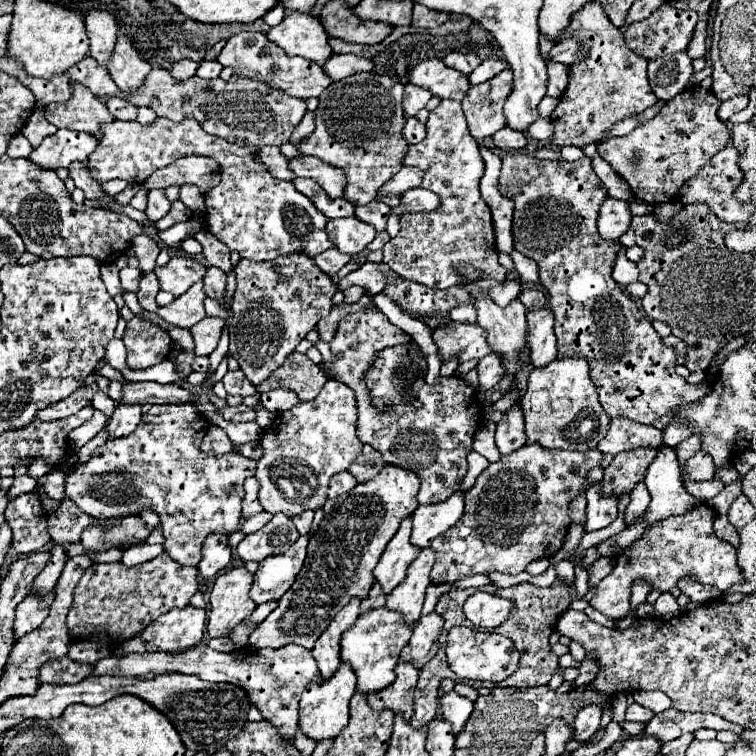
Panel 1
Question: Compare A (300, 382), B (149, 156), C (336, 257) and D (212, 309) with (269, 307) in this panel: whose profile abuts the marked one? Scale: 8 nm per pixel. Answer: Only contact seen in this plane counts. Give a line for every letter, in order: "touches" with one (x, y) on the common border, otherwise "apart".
A: touches (276, 369)
B: touches (277, 256)
C: touches (319, 268)
D: touches (229, 317)

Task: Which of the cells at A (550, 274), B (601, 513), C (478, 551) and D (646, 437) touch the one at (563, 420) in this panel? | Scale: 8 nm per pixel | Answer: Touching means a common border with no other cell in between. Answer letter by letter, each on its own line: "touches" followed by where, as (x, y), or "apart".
A: touches (591, 381)
B: apart
C: touches (559, 449)
D: touches (605, 434)

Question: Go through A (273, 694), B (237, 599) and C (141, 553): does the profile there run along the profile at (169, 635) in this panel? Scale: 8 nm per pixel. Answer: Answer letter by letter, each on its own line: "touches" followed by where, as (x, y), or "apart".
A: touches (156, 651)
B: touches (205, 621)
C: apart

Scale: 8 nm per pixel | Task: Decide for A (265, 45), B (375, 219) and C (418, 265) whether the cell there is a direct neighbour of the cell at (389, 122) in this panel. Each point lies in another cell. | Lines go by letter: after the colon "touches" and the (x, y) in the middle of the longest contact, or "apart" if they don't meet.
A: touches (324, 89)
B: touches (365, 204)
C: touches (405, 155)

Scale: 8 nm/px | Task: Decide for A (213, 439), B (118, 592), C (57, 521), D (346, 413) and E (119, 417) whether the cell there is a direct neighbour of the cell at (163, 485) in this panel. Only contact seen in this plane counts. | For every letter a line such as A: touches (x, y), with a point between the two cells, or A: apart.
A: touches (210, 453)
B: touches (177, 561)
C: touches (78, 507)
D: touches (256, 468)
E: touches (130, 433)

